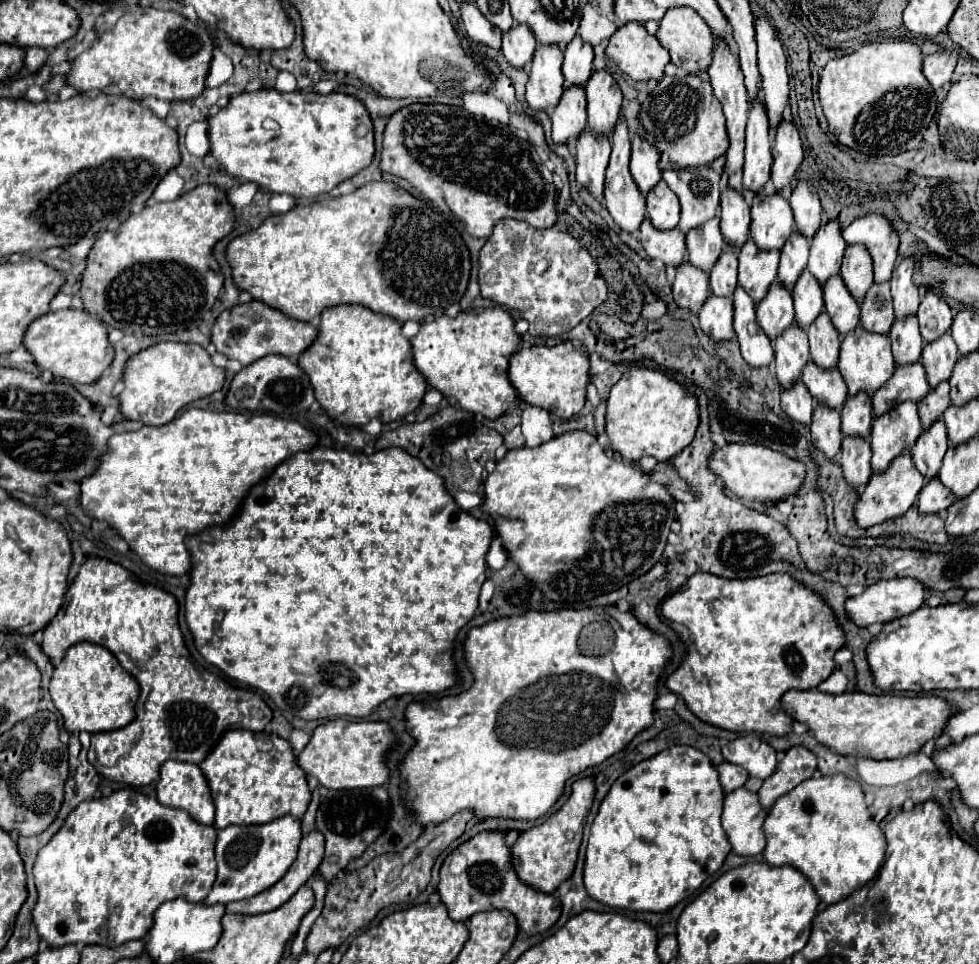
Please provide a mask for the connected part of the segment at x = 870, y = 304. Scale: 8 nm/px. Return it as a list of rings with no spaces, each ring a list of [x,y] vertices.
[[[890,284],[872,286],[860,306],[860,324],[866,332],[888,334],[894,324],[894,310],[890,302]]]

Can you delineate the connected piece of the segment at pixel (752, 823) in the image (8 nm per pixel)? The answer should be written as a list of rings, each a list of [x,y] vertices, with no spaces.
[[[738,788],[724,796],[722,828],[734,854],[756,856],[764,850],[766,844],[766,838],[762,834],[764,818],[766,810],[762,812],[754,792]]]

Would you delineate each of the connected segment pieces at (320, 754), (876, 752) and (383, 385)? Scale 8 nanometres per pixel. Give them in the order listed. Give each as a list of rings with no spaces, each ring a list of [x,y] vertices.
[[[330,720],[320,724],[306,748],[298,754],[298,766],[316,776],[324,788],[330,790],[350,790],[350,788],[370,788],[384,786],[388,782],[388,768],[384,762],[386,750],[394,744],[394,734],[386,722],[350,722],[350,720]]]
[[[816,688],[812,690],[788,690],[782,698],[780,704],[784,712],[802,724],[808,724],[808,732],[816,736],[816,740],[830,748],[836,754],[842,756],[854,756],[854,758],[874,758],[874,760],[884,760],[884,758],[902,758],[918,748],[922,748],[930,738],[936,738],[942,734],[942,728],[946,720],[952,716],[950,706],[946,700],[936,698],[936,696],[894,696],[894,694],[862,694],[862,692],[844,692],[844,694],[824,694],[818,692]]]
[[[334,306],[320,314],[316,340],[300,354],[298,366],[308,374],[314,396],[332,422],[364,426],[372,418],[398,420],[422,402],[426,380],[412,364],[410,340],[400,334],[400,322],[362,306]]]

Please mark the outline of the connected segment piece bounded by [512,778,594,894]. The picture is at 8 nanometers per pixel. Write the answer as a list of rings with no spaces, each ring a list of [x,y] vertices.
[[[580,778],[572,784],[572,792],[564,806],[554,812],[544,824],[534,826],[522,832],[512,846],[512,866],[518,878],[534,890],[552,894],[574,870],[578,858],[578,846],[582,840],[582,826],[588,814],[588,808],[594,800],[594,782],[592,778]]]

